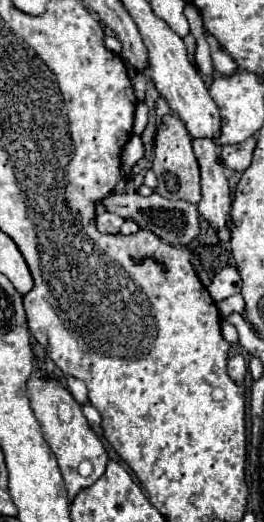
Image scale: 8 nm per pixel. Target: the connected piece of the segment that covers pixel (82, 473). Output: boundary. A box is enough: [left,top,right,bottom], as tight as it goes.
[27,372,109,502]

